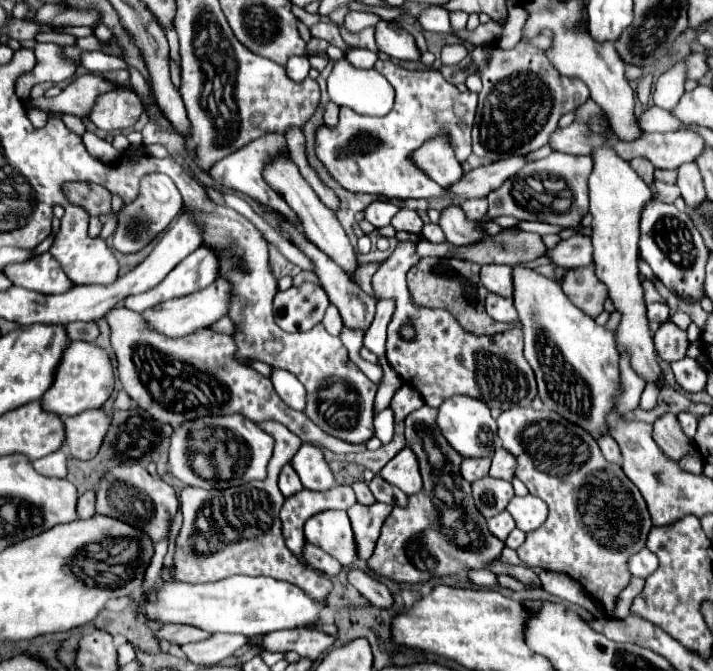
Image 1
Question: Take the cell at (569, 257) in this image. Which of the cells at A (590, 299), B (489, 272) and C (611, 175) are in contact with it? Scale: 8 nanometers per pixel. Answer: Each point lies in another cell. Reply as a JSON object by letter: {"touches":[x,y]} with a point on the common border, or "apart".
{"A":{"touches":[579,266]},"B":"apart","C":{"touches":[592,249]}}

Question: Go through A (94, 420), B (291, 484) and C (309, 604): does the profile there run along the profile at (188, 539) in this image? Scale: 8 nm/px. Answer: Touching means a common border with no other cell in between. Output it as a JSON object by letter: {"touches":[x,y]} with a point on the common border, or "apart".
{"A":"apart","B":{"touches":[278,480]},"C":{"touches":[256,575]}}

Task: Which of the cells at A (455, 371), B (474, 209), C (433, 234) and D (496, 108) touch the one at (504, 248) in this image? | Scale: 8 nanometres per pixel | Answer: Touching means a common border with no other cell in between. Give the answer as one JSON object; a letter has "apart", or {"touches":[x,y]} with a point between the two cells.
{"A":{"touches":[416,251]},"B":"apart","C":{"touches":[435,242]},"D":"apart"}

